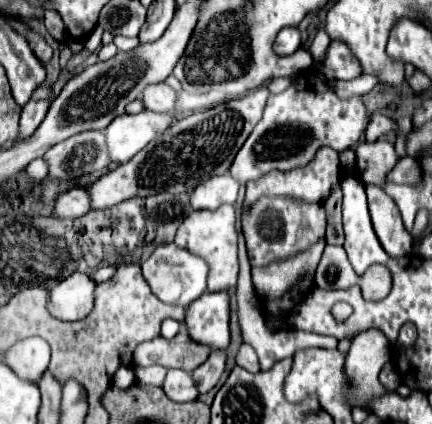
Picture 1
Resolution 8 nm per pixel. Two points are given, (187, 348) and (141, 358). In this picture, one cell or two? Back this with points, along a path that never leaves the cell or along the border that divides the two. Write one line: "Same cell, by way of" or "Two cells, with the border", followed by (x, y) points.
Same cell, by way of (142, 354)

